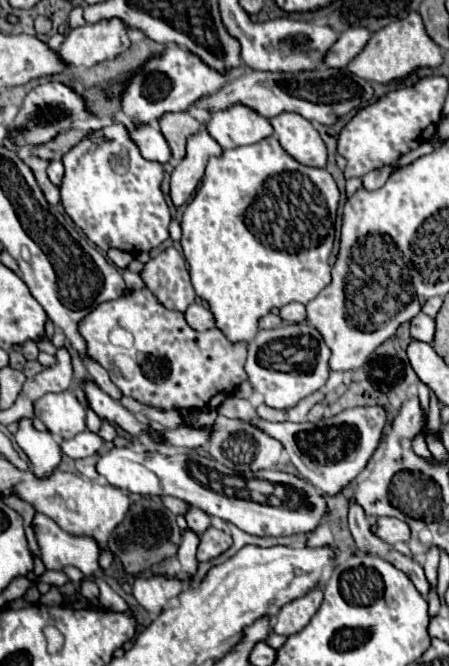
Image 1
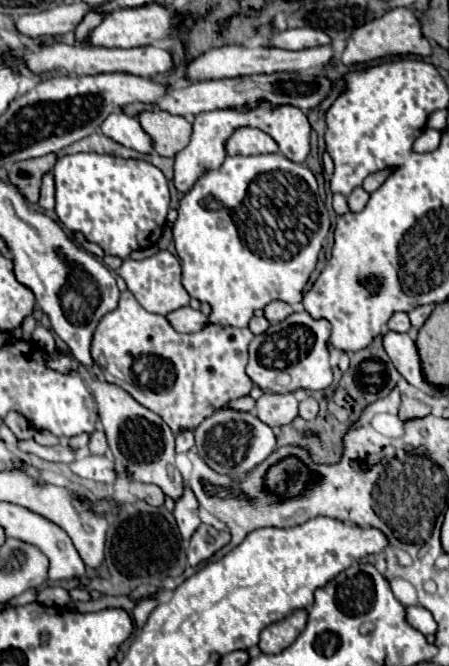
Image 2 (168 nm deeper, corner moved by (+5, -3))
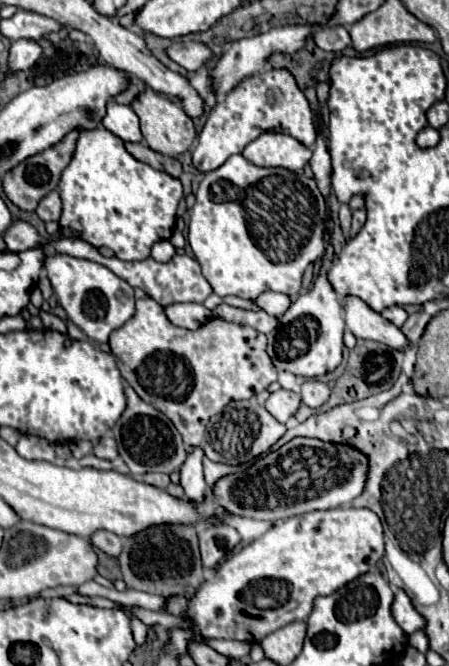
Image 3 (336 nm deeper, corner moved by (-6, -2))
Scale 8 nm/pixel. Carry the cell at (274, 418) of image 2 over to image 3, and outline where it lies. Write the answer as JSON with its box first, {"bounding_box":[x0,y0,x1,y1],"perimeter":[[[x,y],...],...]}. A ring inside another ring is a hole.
{"bounding_box":[265,389,301,423],"perimeter":[[[285,389],[271,393],[271,397],[265,401],[265,409],[279,423],[287,423],[287,419],[299,411],[299,405],[301,405],[301,395],[293,391],[285,391]]]}

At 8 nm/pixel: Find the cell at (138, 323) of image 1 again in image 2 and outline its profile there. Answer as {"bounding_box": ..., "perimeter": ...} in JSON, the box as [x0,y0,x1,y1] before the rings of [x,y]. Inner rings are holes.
{"bounding_box":[92,290,254,436],"perimeter":[[[126,290],[120,296],[118,308],[100,320],[92,340],[92,358],[104,370],[108,382],[116,382],[136,402],[162,416],[162,420],[178,436],[182,430],[194,430],[206,416],[226,406],[228,402],[250,394],[254,384],[246,374],[246,362],[248,344],[252,338],[254,334],[248,328],[220,328],[216,324],[206,324],[200,332],[194,334],[180,334],[168,324],[164,316],[146,312],[132,296],[132,292]]]}

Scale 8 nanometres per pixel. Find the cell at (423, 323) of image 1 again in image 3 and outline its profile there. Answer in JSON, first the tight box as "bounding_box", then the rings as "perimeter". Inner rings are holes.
{"bounding_box":[381,307,409,327],"perimeter":[[[387,307],[383,313],[381,313],[385,319],[389,319],[393,325],[397,325],[397,327],[401,327],[405,321],[407,321],[407,317],[409,317],[409,313],[403,309],[403,307]]]}

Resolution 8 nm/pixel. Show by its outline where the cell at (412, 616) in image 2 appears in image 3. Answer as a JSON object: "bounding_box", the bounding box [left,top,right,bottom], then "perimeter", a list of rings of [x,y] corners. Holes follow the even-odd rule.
{"bounding_box":[391,589,427,635],"perimeter":[[[395,589],[395,603],[393,603],[391,611],[395,615],[395,621],[407,635],[411,635],[413,631],[425,629],[425,625],[427,625],[427,619],[415,609],[411,597],[403,589]]]}

